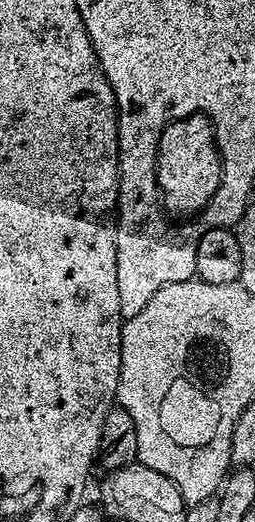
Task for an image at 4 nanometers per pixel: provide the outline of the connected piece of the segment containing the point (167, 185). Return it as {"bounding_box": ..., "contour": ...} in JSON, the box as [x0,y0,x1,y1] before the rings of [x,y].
{"bounding_box":[157,114,222,217],"contour":[[[205,114],[173,119],[158,138],[157,182],[163,209],[173,217],[197,215],[210,202],[222,179],[222,162],[214,144],[214,129]]]}

